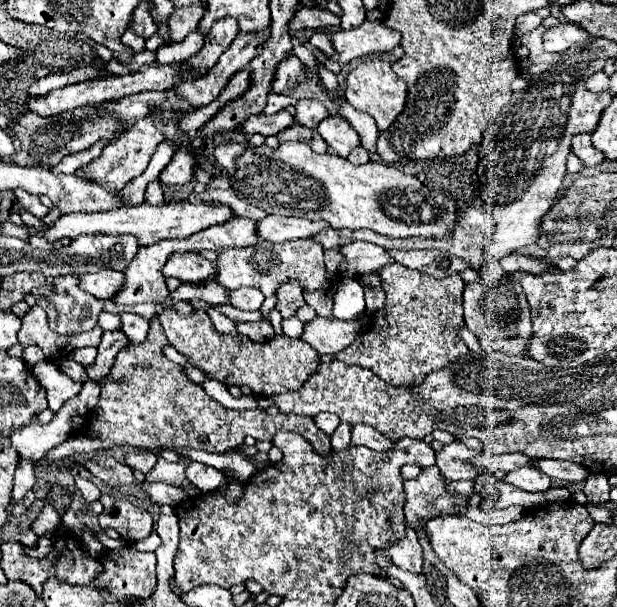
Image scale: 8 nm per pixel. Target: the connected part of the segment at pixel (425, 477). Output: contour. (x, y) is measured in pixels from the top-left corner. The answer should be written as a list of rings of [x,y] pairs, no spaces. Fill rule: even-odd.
[[[437,466],[423,468],[413,480],[405,480],[405,520],[411,528],[425,526],[425,520],[459,512],[467,500],[461,496],[447,496],[445,482],[437,472]]]

